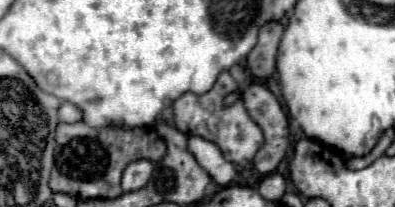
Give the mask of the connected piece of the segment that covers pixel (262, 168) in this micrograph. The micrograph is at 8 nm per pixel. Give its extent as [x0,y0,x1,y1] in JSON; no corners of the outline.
[243,84,289,174]

